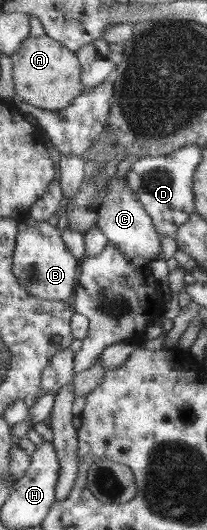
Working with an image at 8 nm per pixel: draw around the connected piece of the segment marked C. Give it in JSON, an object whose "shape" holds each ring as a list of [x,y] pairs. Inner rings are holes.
{"shape":[[[112,178],[108,184],[108,193],[98,208],[98,224],[109,238],[109,244],[114,245],[128,260],[143,258],[147,263],[158,259],[162,250],[162,242],[155,222],[148,211],[140,204],[139,198],[132,192],[127,178]]]}

